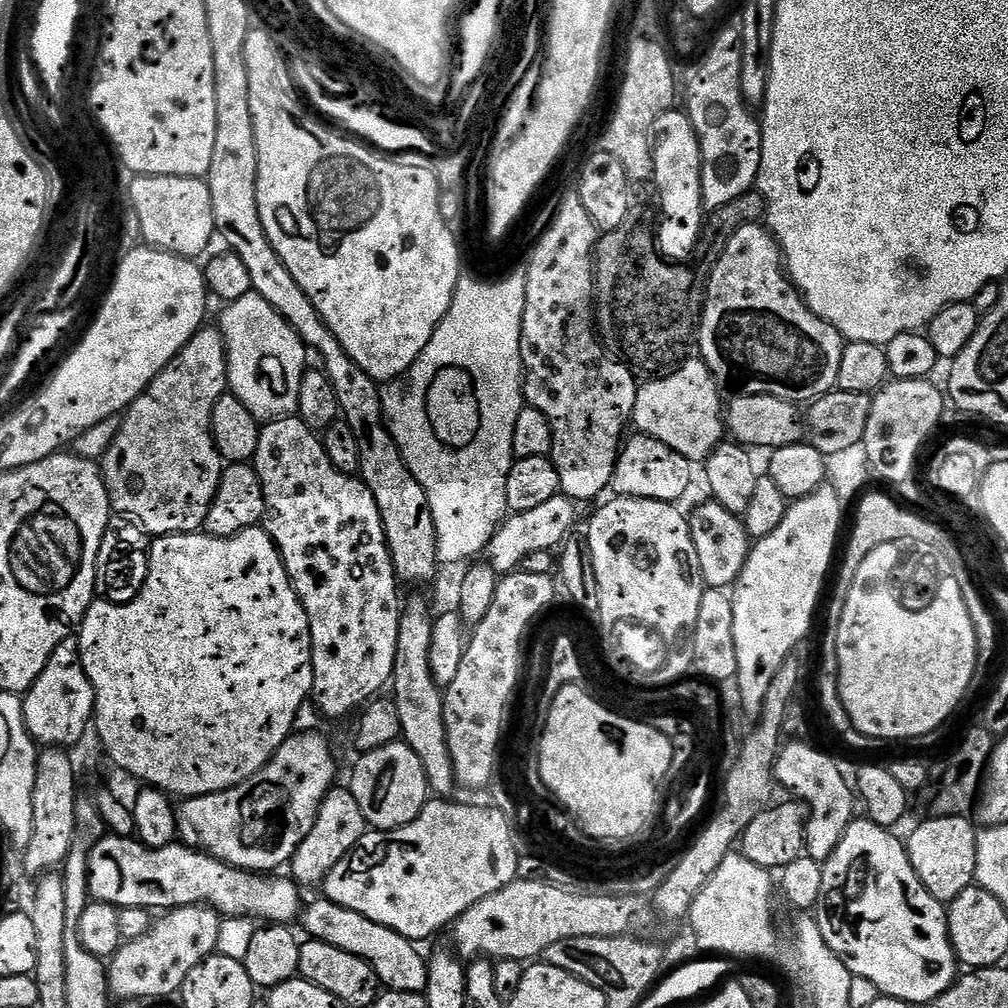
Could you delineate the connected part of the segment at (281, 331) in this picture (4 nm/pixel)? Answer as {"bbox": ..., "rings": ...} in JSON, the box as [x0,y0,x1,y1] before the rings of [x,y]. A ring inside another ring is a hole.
{"bbox":[218,292,306,422],"rings":[[[256,292],[223,305],[218,327],[228,359],[228,386],[257,420],[267,422],[291,416],[298,409],[298,390],[306,371],[306,345],[300,335],[286,323],[282,314]]]}

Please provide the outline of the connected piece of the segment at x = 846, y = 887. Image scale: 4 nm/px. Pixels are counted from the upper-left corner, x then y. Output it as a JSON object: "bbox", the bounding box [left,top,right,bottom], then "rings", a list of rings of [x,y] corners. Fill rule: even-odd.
{"bbox":[814,818,958,1006],"rings":[[[867,818],[853,819],[852,824],[842,834],[842,842],[838,842],[838,846],[830,854],[830,858],[823,861],[822,894],[818,898],[814,909],[814,919],[818,930],[822,930],[822,938],[826,938],[826,946],[830,946],[830,950],[834,950],[834,954],[838,954],[838,958],[842,958],[842,962],[851,970],[853,976],[870,978],[870,982],[874,982],[874,986],[878,986],[878,990],[883,995],[904,1000],[910,1006],[916,1006],[916,1004],[928,1006],[931,1005],[933,1000],[937,1000],[939,996],[944,995],[944,991],[952,984],[956,983],[958,979],[958,971],[956,972],[958,961],[952,939],[948,933],[948,913],[945,905],[941,901],[935,900],[930,894],[930,890],[926,890],[926,886],[922,886],[922,882],[908,857],[905,841],[903,839],[899,840],[895,836],[896,834],[895,831],[878,826],[873,820]]]}

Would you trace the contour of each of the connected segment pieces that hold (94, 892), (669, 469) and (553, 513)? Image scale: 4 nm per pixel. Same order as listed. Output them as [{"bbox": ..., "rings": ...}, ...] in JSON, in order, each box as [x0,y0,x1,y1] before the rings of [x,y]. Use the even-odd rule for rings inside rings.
[{"bbox":[88,834,302,925],"rings":[[[106,834],[100,841],[97,842],[97,844],[94,846],[94,850],[90,854],[90,878],[88,879],[88,890],[91,896],[92,900],[100,900],[104,904],[112,904],[115,908],[121,909],[121,908],[146,908],[149,910],[155,910],[155,908],[160,908],[159,910],[171,910],[173,908],[185,908],[186,906],[190,904],[207,904],[209,908],[213,908],[215,912],[220,913],[221,917],[227,918],[230,916],[246,916],[249,917],[257,922],[267,922],[270,924],[287,924],[291,925],[293,923],[292,920],[299,921],[302,916],[302,903],[300,904],[300,892],[301,889],[298,887],[295,880],[291,878],[285,878],[285,880],[272,880],[276,878],[269,878],[267,875],[264,874],[257,874],[254,872],[245,872],[243,868],[231,868],[229,864],[223,864],[221,860],[216,860],[212,856],[208,855],[207,852],[199,851],[195,848],[188,847],[187,844],[183,842],[177,842],[174,844],[171,844],[170,846],[162,846],[161,848],[145,848],[143,844],[140,843],[139,840],[133,838],[132,836],[114,836],[111,834]]]},{"bbox":[611,434,693,504],"rings":[[[643,434],[633,435],[633,440],[623,445],[620,455],[616,458],[616,469],[612,475],[611,491],[616,496],[630,498],[650,498],[661,500],[667,504],[680,502],[692,484],[693,461],[682,458],[678,450],[670,450],[653,436]]]},{"bbox":[486,494,578,574],"rings":[[[561,494],[550,498],[550,502],[545,502],[543,506],[538,506],[535,510],[511,513],[500,525],[500,529],[490,538],[486,549],[486,563],[497,574],[507,574],[517,571],[529,554],[559,549],[575,529],[572,527],[576,524],[576,508],[578,508],[577,501]]]}]

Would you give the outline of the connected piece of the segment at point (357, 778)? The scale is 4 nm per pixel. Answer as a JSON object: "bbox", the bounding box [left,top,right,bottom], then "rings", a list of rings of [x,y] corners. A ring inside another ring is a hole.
{"bbox":[350,742,430,830],"rings":[[[397,742],[365,752],[359,759],[360,761],[352,768],[350,791],[354,794],[358,806],[362,806],[362,814],[368,819],[369,825],[376,830],[387,830],[400,828],[403,824],[409,824],[414,818],[418,818],[418,814],[430,799],[428,779],[422,762],[418,762],[418,754],[414,754],[414,750],[410,750],[408,744]]]}

